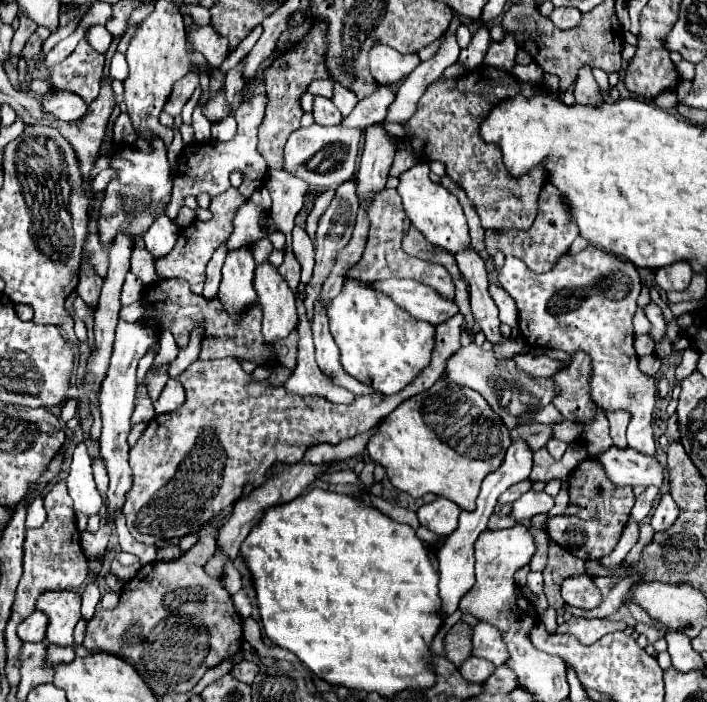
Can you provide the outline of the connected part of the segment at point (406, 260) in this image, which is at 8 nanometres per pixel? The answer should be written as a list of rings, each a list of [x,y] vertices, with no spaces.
[[[382,189],[378,193],[372,193],[372,199],[366,201],[366,215],[370,217],[370,233],[366,239],[366,249],[358,265],[352,265],[346,271],[346,279],[358,279],[358,281],[370,283],[370,281],[380,281],[388,277],[408,277],[432,287],[442,297],[454,301],[454,291],[456,291],[454,281],[442,265],[432,265],[404,253],[402,237],[406,235],[406,229],[410,229],[410,219],[402,209],[402,199],[396,189]]]

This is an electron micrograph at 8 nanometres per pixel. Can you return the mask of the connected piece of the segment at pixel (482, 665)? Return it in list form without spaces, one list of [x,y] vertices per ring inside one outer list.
[[[468,657],[462,665],[460,665],[460,673],[462,677],[466,677],[466,681],[470,683],[482,683],[484,679],[488,679],[494,671],[494,663],[486,661],[486,659],[478,659],[478,657]]]

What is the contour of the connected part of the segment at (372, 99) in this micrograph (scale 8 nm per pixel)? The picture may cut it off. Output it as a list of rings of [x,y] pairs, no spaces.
[[[380,85],[376,93],[358,101],[356,109],[342,119],[342,127],[368,127],[384,121],[390,103],[394,101],[394,91],[388,85]]]

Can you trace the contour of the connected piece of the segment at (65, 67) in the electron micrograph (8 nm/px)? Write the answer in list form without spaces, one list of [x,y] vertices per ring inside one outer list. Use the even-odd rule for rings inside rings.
[[[32,35],[32,37],[30,37],[30,41],[26,43],[24,51],[22,51],[24,59],[28,61],[28,69],[30,69],[32,77],[46,77],[46,75],[50,75],[50,79],[52,79],[52,87],[74,91],[74,93],[78,93],[86,103],[92,103],[92,101],[98,97],[98,91],[100,91],[102,69],[104,69],[104,61],[106,61],[106,59],[104,59],[104,55],[96,53],[96,51],[94,51],[86,41],[80,41],[80,43],[78,43],[78,47],[74,49],[74,53],[70,53],[70,55],[68,55],[62,63],[58,63],[52,71],[46,71],[44,63],[40,63],[38,67],[32,63],[32,59],[36,59],[36,57],[38,57],[38,53],[40,53],[40,45],[42,45],[40,37],[38,37],[38,35]]]

